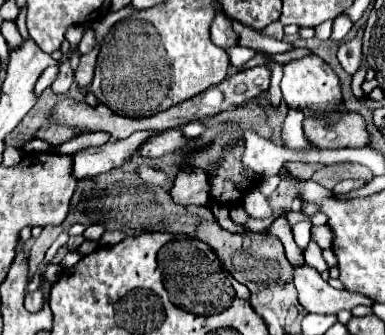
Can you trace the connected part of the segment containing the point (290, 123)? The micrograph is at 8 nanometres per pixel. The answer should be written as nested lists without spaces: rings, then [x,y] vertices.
[[[296,110],[288,112],[288,116],[282,124],[282,146],[284,148],[292,148],[292,150],[310,150],[312,148],[312,144],[304,136],[302,120],[304,120],[302,112],[296,112]]]

